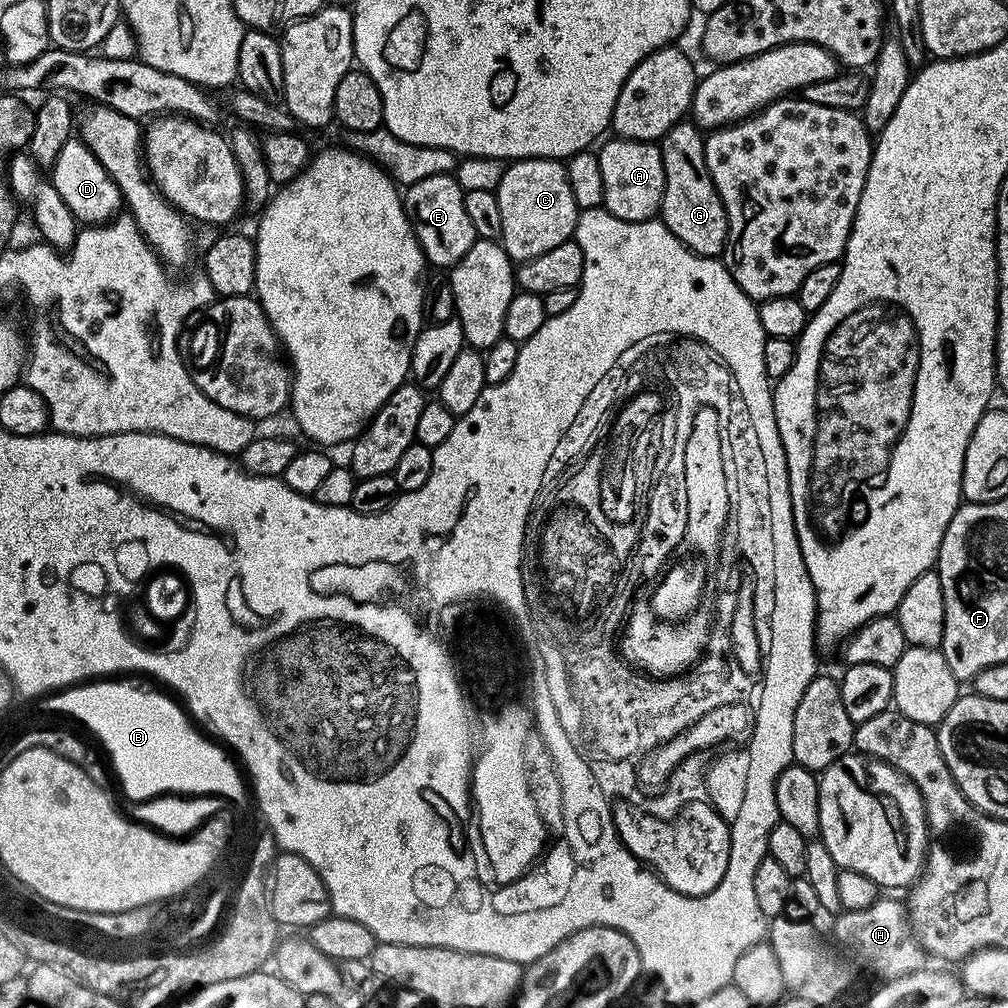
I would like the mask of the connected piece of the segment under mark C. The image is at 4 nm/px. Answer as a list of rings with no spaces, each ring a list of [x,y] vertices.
[[[514,160],[505,167],[501,182],[495,189],[498,211],[502,214],[502,234],[499,243],[504,245],[506,254],[513,262],[523,262],[562,246],[562,242],[573,239],[576,234],[578,209],[574,194],[570,194],[567,167],[558,160]]]

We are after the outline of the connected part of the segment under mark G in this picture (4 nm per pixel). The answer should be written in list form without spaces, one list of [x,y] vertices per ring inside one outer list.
[[[681,122],[674,125],[658,141],[664,171],[664,193],[658,213],[665,226],[694,254],[719,257],[728,242],[728,219],[722,198],[706,170],[705,133],[695,123]]]

